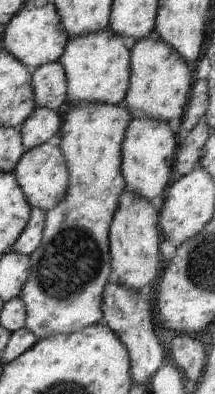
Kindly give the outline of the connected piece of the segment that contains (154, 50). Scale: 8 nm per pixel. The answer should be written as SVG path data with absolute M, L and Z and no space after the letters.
M155 30L149 37L130 44L132 49L132 78L128 98L124 104L130 108L133 117L155 117L168 123L177 123L189 102L193 75L188 60L170 45Z

